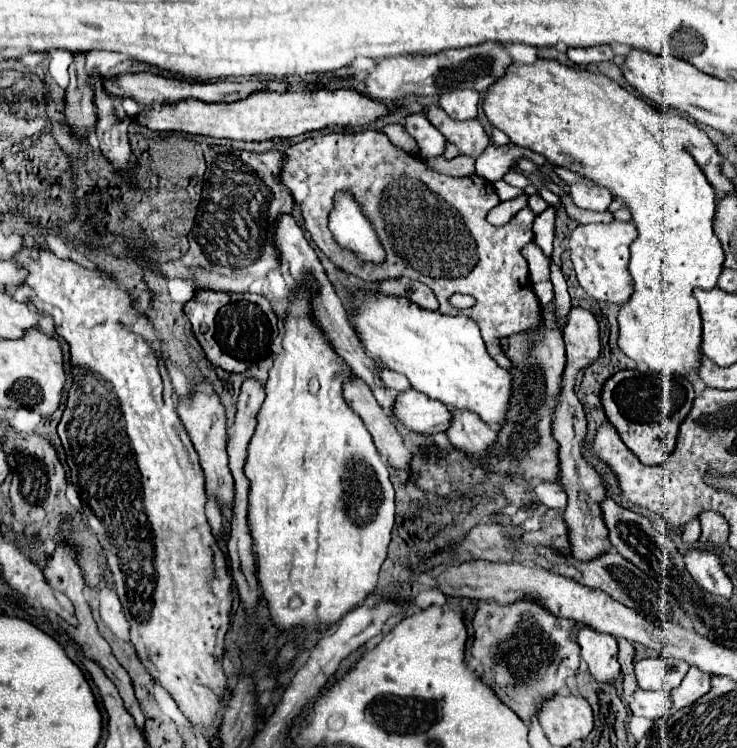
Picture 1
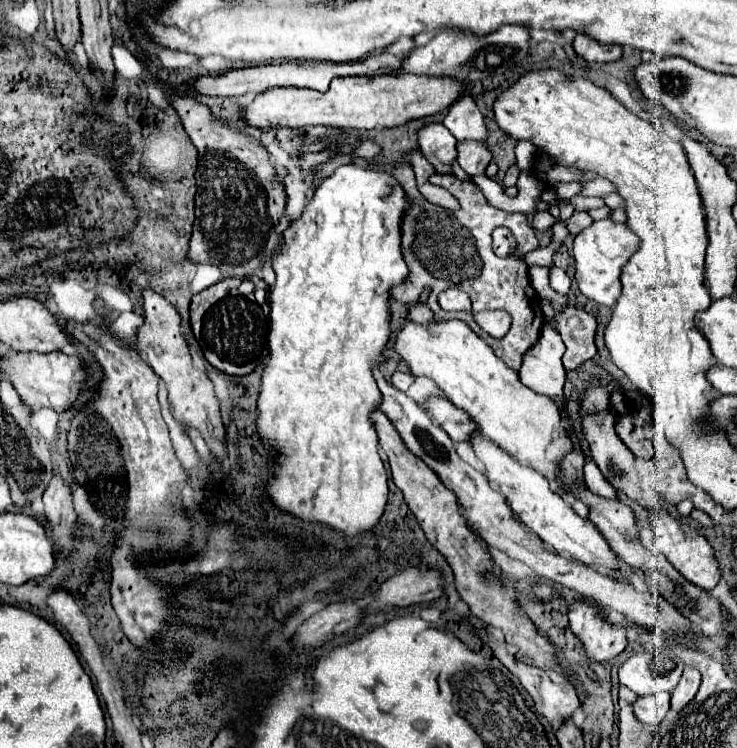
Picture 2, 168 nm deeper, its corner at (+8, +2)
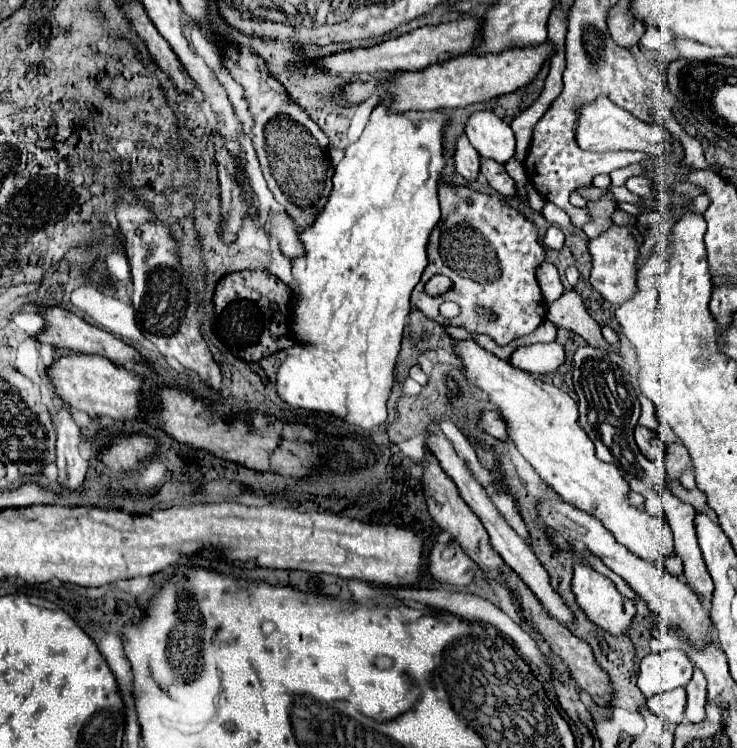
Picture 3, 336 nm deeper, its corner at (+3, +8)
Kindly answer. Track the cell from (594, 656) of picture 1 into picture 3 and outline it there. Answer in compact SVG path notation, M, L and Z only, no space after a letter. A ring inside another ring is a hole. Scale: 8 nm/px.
M575 556L575 576L573 576L573 592L577 596L579 606L585 610L585 614L589 616L591 622L595 622L599 628L611 632L613 636L621 636L629 630L631 626L631 618L635 616L635 602L631 598L623 598L621 592L617 592L615 584L595 572L593 568L587 568L587 564L583 564L583 560L579 560L579 556Z

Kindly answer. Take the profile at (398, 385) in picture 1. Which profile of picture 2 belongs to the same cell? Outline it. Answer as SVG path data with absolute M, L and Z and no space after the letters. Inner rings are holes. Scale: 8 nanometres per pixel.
M394 372L392 374L392 378L390 378L390 382L398 388L398 390L402 390L402 392L406 392L408 388L410 388L410 384L414 382L414 376L412 374L408 374L408 372Z

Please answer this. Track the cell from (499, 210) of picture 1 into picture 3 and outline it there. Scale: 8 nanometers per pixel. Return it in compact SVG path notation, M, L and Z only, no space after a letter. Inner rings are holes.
M529 184L529 204L531 208L537 212L537 214L543 214L543 204L545 204L545 198Z

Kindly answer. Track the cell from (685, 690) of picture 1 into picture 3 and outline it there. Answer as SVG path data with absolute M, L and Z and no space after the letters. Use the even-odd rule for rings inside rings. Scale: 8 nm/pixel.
M695 668L695 674L685 690L687 690L687 710L685 710L687 720L689 722L703 720L705 704L707 704L707 684L705 684L705 676L699 668Z

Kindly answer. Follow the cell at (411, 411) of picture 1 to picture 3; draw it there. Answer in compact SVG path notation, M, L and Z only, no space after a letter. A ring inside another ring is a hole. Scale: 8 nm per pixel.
M491 410L483 412L481 426L485 428L487 434L491 434L491 436L495 436L499 440L507 438L507 422L503 420L503 416L499 416L499 412L491 412Z

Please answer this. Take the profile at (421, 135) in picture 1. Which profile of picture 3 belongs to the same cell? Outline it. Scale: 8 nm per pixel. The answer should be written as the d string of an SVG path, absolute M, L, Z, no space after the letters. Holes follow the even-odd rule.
M461 136L459 142L457 142L455 168L457 168L457 172L459 172L467 182L475 182L475 180L479 178L479 172L481 172L479 154L477 154L475 148L469 144L467 136Z

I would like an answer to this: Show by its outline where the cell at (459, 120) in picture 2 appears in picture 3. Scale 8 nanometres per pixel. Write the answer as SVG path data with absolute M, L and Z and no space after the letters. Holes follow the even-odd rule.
M475 112L467 122L465 134L483 158L507 164L515 156L515 134L493 112Z

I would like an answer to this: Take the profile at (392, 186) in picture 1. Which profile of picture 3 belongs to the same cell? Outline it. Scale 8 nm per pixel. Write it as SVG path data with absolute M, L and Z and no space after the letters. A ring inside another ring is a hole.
M441 184L439 202L443 218L431 234L427 250L429 266L411 294L411 304L439 324L461 326L467 332L487 334L501 346L531 334L547 316L545 300L535 278L535 268L545 260L545 248L539 244L535 224L513 210L507 202L481 194L473 188ZM433 274L449 276L453 280L453 288L437 298L427 296L423 286ZM445 300L453 300L461 306L461 314L457 318L443 318L439 314L439 306ZM477 306L491 308L499 314L499 320L481 320L475 312Z

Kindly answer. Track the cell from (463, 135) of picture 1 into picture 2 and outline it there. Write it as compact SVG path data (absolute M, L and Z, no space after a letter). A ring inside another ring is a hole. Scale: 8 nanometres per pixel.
M458 142L456 162L468 176L484 174L484 168L492 160L492 152L484 142Z

